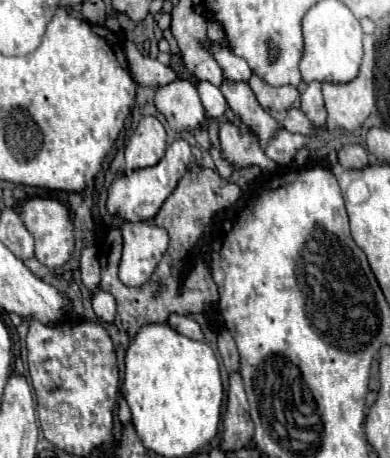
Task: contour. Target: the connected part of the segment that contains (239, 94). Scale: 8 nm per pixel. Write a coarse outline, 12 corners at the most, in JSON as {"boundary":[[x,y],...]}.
{"boundary":[[224,79],[224,93],[242,127],[254,133],[260,147],[280,129],[260,107],[250,87]]}

